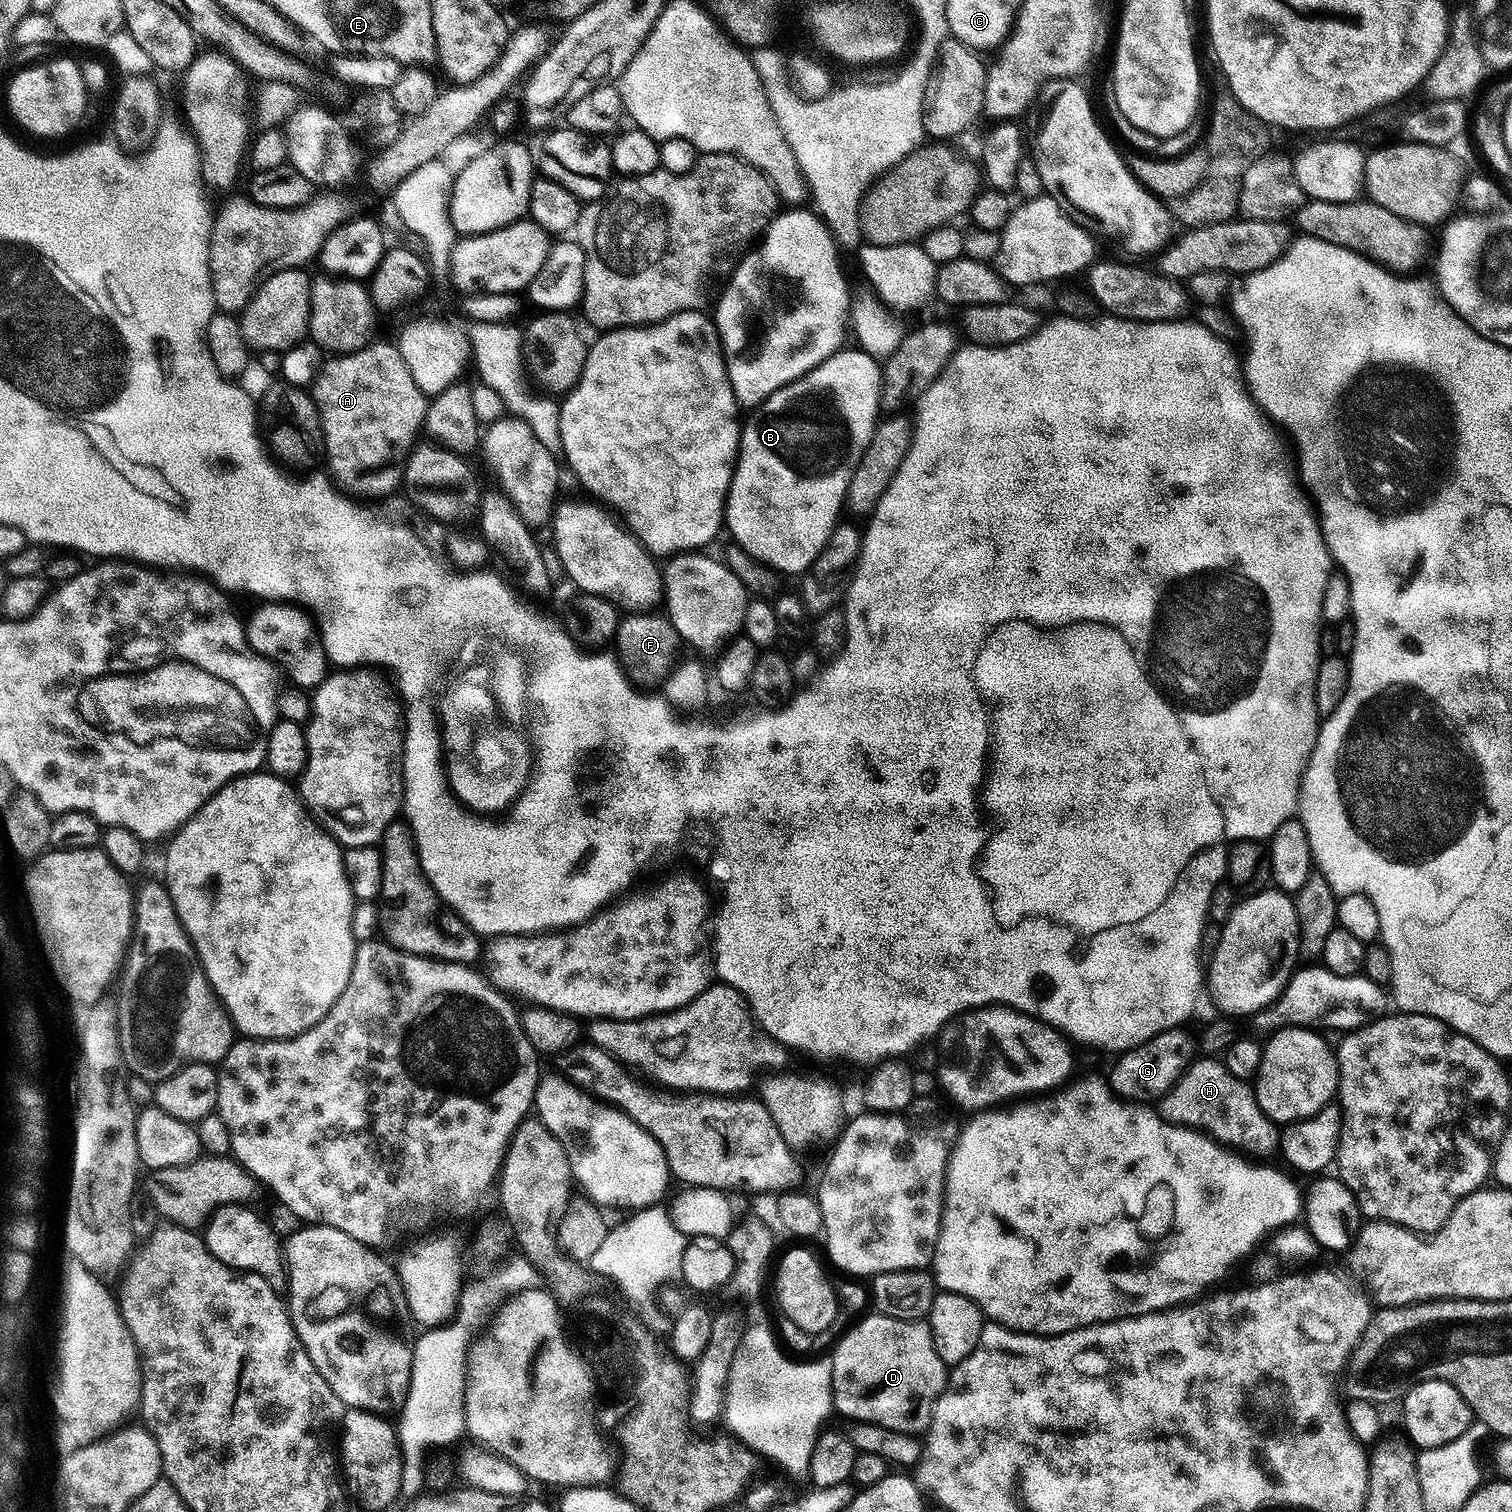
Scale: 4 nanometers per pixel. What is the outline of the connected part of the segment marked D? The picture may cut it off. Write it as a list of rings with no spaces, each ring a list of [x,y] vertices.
[[[871,1315],[865,1320],[857,1319],[831,1349],[832,1407],[837,1413],[849,1416],[852,1422],[877,1424],[880,1428],[889,1428],[895,1432],[923,1433],[932,1418],[933,1405],[948,1382],[949,1369],[942,1358],[938,1358],[938,1350],[934,1350],[934,1338],[927,1323]]]

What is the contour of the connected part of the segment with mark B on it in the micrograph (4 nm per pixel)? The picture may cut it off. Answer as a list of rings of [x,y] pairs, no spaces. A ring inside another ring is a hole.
[[[848,346],[836,352],[830,358],[826,358],[814,370],[810,370],[802,378],[774,390],[770,398],[766,398],[751,413],[749,420],[745,419],[740,433],[739,455],[736,458],[736,469],[732,475],[732,484],[728,487],[728,502],[726,505],[726,528],[732,531],[731,539],[749,552],[756,560],[761,560],[768,567],[776,569],[777,573],[797,572],[803,574],[812,567],[813,562],[818,558],[818,554],[824,549],[832,531],[836,529],[838,521],[841,519],[840,511],[845,511],[848,499],[848,487],[850,478],[854,478],[854,470],[866,450],[870,446],[870,438],[874,434],[876,425],[882,416],[880,405],[882,368],[877,357]]]

